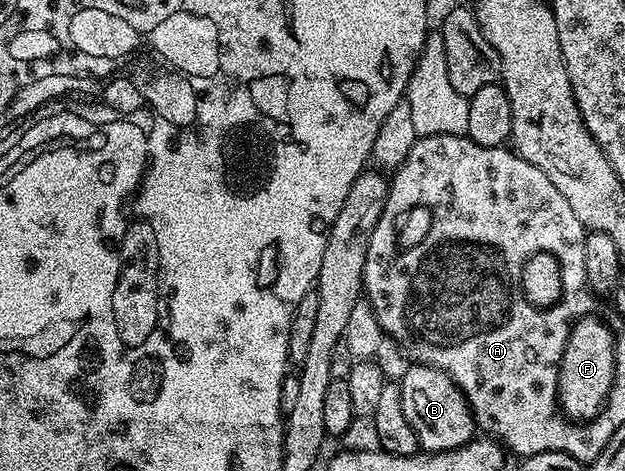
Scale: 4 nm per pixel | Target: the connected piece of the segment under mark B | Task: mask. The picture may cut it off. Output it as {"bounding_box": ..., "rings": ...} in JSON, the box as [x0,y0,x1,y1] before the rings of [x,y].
{"bounding_box":[400,363,476,452],"rings":[[[415,363],[407,366],[400,378],[400,386],[404,417],[408,417],[408,425],[412,425],[417,433],[418,446],[423,452],[454,451],[475,438],[476,424],[470,412],[470,403],[451,375],[435,367]]]}

